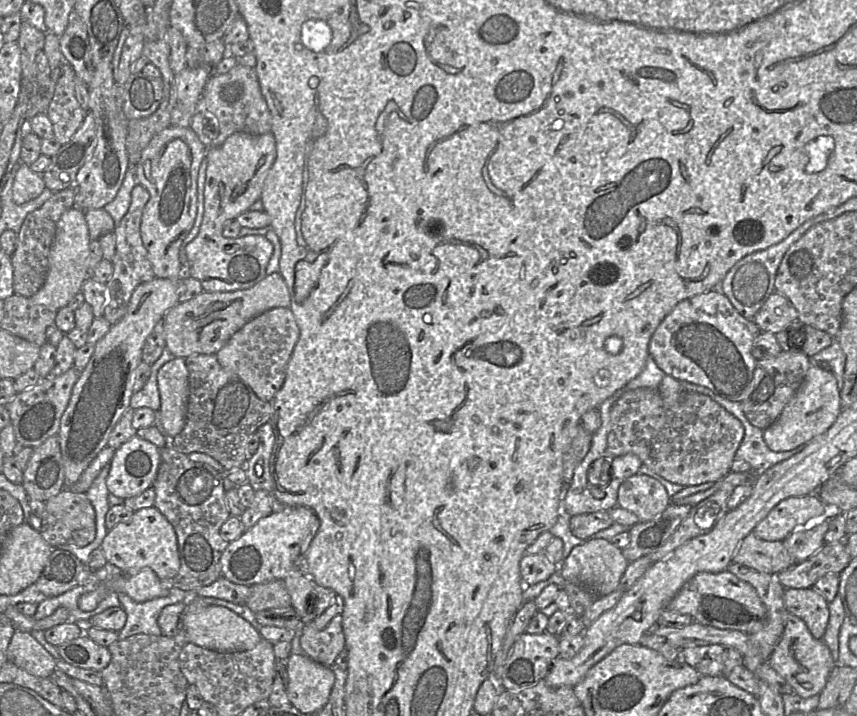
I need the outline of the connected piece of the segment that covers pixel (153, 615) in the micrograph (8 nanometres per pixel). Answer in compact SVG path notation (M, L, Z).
M173 587L167 596L145 602L136 602L125 593L117 593L117 596L120 607L123 608L127 615L125 625L118 632L118 640L124 640L141 633L155 636L162 635L158 625L158 617L162 609L177 602L184 602L186 605L191 594Z

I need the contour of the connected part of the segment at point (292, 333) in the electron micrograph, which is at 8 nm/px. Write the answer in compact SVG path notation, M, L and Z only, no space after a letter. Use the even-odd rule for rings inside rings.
M289 307L270 309L246 323L216 354L220 365L234 372L263 401L272 401L283 386L286 369L299 339L299 327Z

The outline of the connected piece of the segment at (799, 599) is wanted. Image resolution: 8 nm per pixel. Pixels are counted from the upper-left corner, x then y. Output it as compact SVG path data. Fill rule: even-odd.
M788 588L784 592L786 610L803 620L815 639L822 639L829 621L829 603L812 588Z

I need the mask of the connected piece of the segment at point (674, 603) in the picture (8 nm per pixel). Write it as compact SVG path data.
M728 570L719 573L700 572L692 577L669 602L668 610L690 615L694 622L719 629L755 634L765 626L766 607L756 590Z

